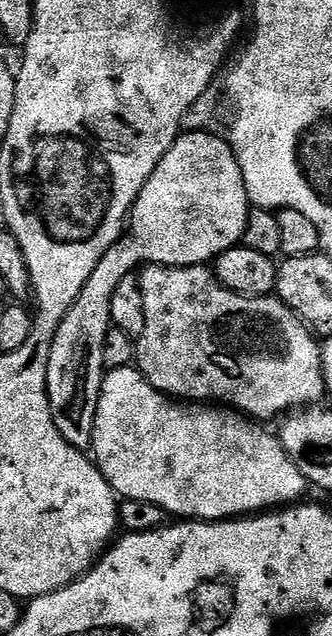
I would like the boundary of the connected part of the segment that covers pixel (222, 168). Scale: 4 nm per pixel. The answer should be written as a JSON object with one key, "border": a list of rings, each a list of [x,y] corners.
{"border":[[[192,128],[189,134],[188,131],[181,133],[170,152],[162,156],[158,168],[154,168],[154,176],[146,180],[146,188],[142,188],[138,200],[132,206],[126,233],[119,242],[112,245],[106,256],[102,256],[102,260],[98,260],[98,268],[94,268],[94,272],[90,272],[90,280],[82,284],[78,300],[74,300],[54,336],[48,365],[48,399],[58,432],[62,432],[62,436],[74,448],[87,451],[92,445],[94,420],[106,373],[102,348],[106,348],[106,336],[113,329],[110,302],[114,300],[118,284],[133,277],[149,264],[203,266],[219,258],[233,246],[241,245],[250,209],[242,168],[234,156],[232,145],[221,135],[219,138],[216,134],[207,134],[208,132],[204,128]]]}

